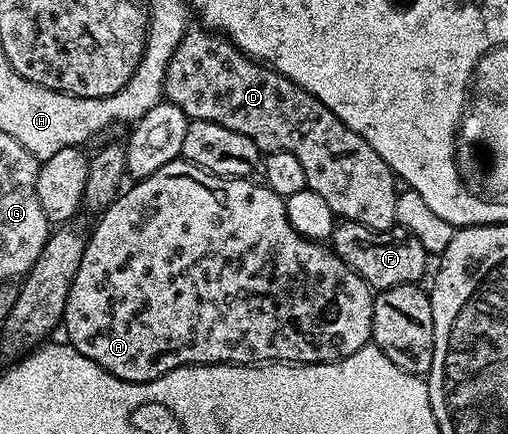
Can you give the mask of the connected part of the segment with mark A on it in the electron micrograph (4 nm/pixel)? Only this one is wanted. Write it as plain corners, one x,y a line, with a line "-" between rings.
177,159
164,164
146,178
135,180
130,190
127,188
119,192
118,198
97,218
98,226
89,230
84,259
80,259
80,271
76,271
72,291
68,291
64,330
65,340
71,347
120,379
151,381
182,365
315,365
325,361
343,361
348,355
360,351
360,347
371,344
375,290
363,277
356,275
348,263
341,261
333,248
300,236
292,223
288,223
284,198
276,195
276,191
269,189
265,183
255,181
244,177
218,177

